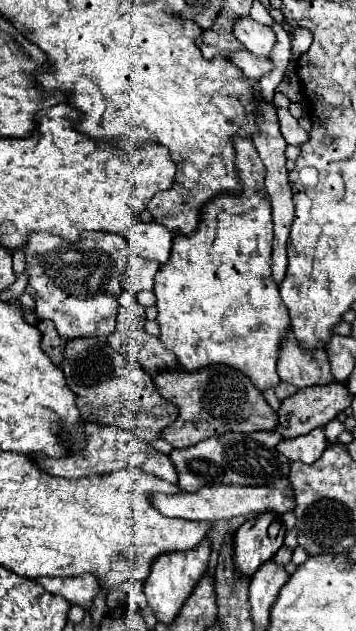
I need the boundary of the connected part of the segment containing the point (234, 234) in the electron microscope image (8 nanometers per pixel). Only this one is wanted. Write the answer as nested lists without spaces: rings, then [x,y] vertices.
[[[234,138],[236,172],[242,184],[242,196],[216,196],[204,204],[198,228],[186,236],[174,236],[172,254],[154,278],[154,294],[158,298],[160,340],[176,354],[184,370],[200,370],[210,364],[228,364],[242,370],[254,386],[266,390],[280,382],[276,360],[280,342],[286,336],[290,316],[272,280],[272,208],[264,188],[266,168],[248,138]]]

